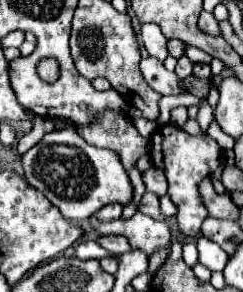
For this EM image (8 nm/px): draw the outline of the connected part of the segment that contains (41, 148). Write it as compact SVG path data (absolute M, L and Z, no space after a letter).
M73 129L47 133L21 161L29 185L41 191L67 219L89 219L103 205L115 201L125 205L133 197L127 171L121 159L117 159L117 153L89 145Z

